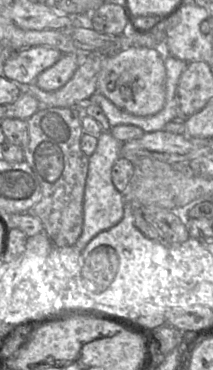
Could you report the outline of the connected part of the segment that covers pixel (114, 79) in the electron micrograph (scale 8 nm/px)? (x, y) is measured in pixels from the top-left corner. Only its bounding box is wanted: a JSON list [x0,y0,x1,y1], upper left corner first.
[98,46,166,116]

